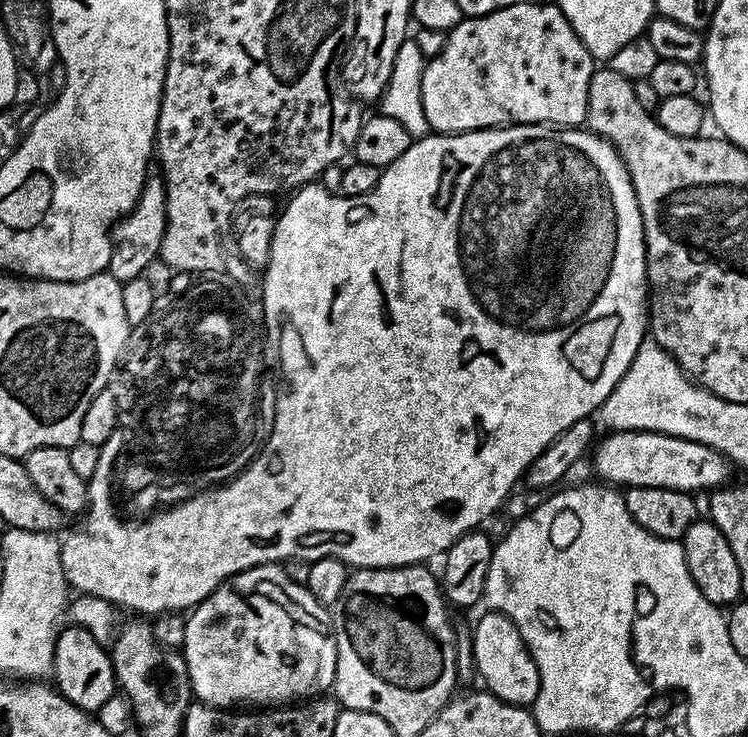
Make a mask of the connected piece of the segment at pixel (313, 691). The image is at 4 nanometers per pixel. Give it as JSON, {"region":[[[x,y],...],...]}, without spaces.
{"region":[[[279,563],[255,564],[253,568],[231,576],[223,584],[219,584],[201,604],[191,609],[187,622],[182,655],[190,674],[193,697],[201,704],[225,710],[232,710],[237,706],[284,706],[289,702],[300,702],[305,698],[315,697],[323,693],[320,692],[323,688],[331,689],[336,683],[336,633],[333,613],[322,602],[318,602],[314,594],[310,594],[307,586],[291,580]]]}

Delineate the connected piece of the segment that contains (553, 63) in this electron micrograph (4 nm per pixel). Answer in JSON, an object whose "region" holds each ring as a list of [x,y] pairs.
{"region":[[[514,2],[505,8],[488,12],[484,16],[469,16],[447,33],[444,49],[436,57],[429,59],[424,65],[422,74],[422,110],[426,110],[426,122],[429,129],[436,134],[455,134],[458,132],[477,132],[480,128],[498,128],[509,124],[547,124],[549,126],[580,126],[588,119],[588,95],[590,94],[590,78],[594,71],[594,61],[590,50],[574,34],[570,22],[564,12],[555,3],[552,4],[520,4]]]}

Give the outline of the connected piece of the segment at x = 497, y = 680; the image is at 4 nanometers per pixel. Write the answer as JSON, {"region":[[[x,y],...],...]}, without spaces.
{"region":[[[488,610],[485,613],[470,633],[476,672],[484,679],[483,687],[507,704],[531,706],[542,692],[538,666],[528,653],[522,634],[512,619],[501,612]]]}

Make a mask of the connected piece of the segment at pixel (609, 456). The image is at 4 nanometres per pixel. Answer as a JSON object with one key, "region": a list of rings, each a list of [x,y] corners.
{"region":[[[643,430],[609,432],[612,433],[601,444],[599,441],[594,448],[595,475],[609,485],[624,484],[625,489],[654,486],[700,494],[703,488],[715,490],[729,479],[727,476],[730,462],[726,457],[721,452],[714,451],[713,448],[694,442],[691,438],[667,436],[664,432]]]}

